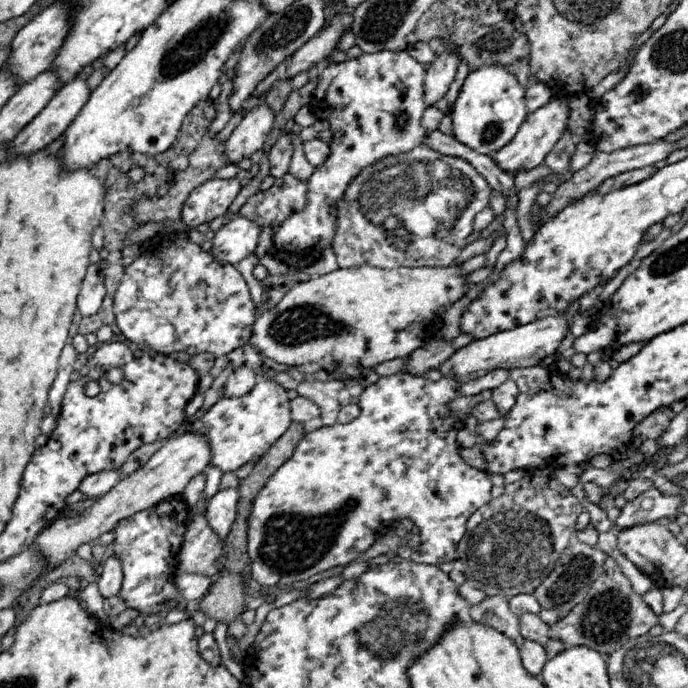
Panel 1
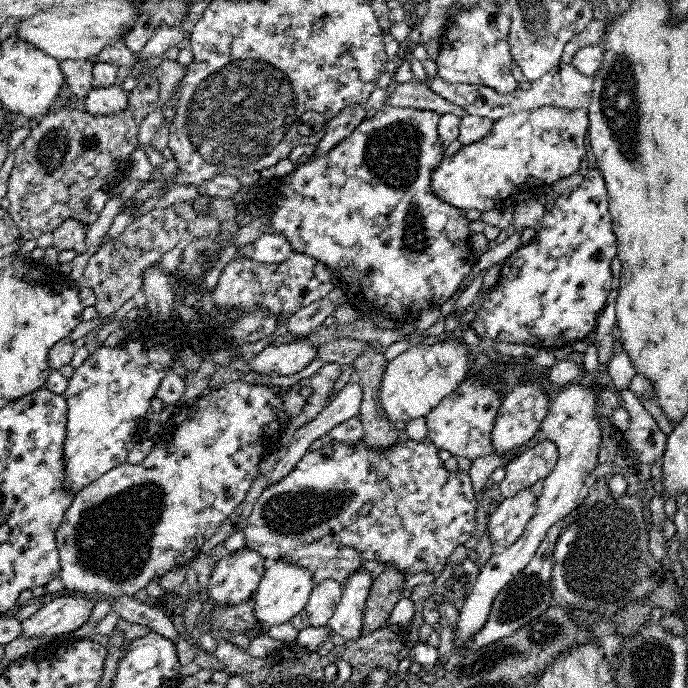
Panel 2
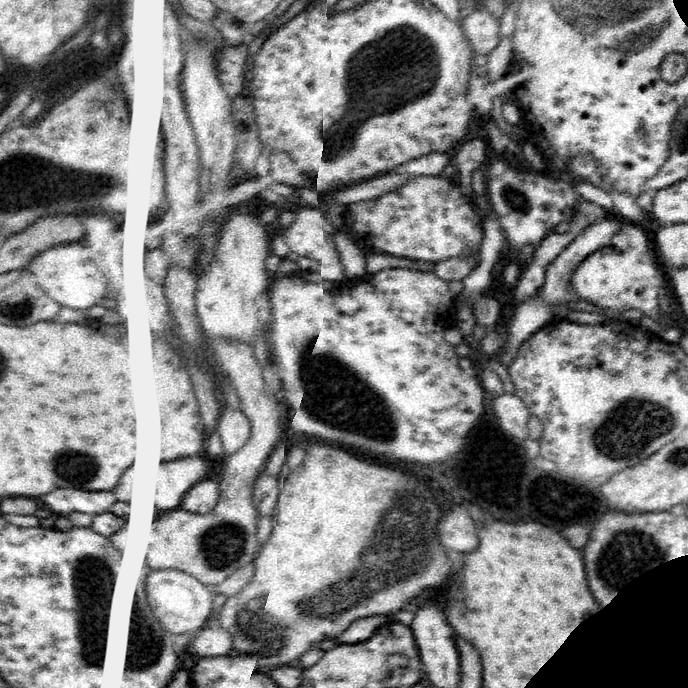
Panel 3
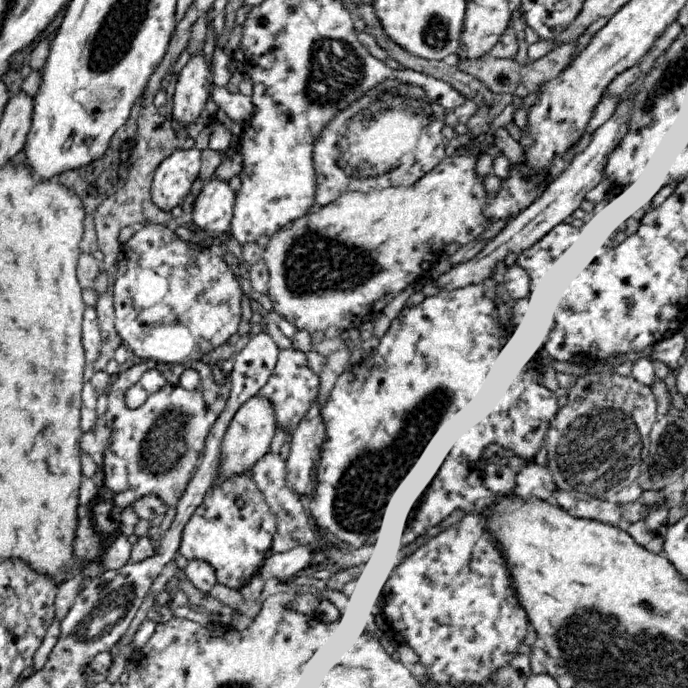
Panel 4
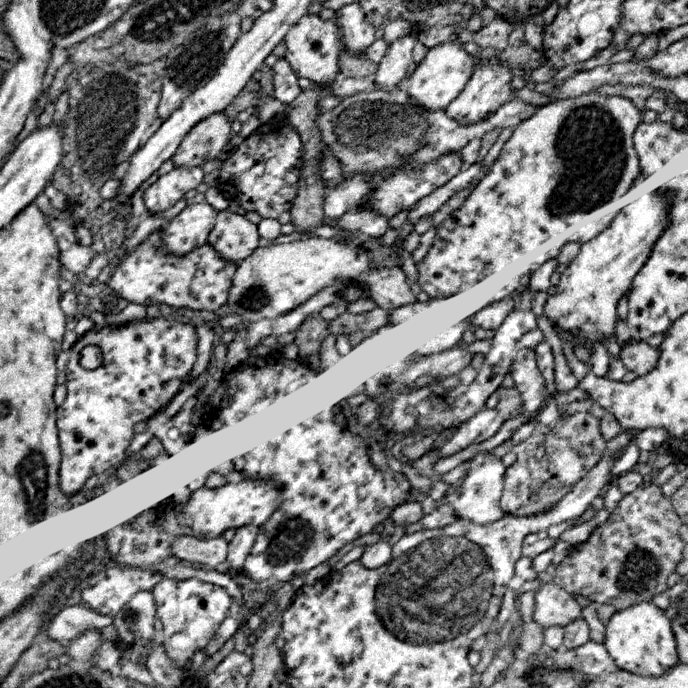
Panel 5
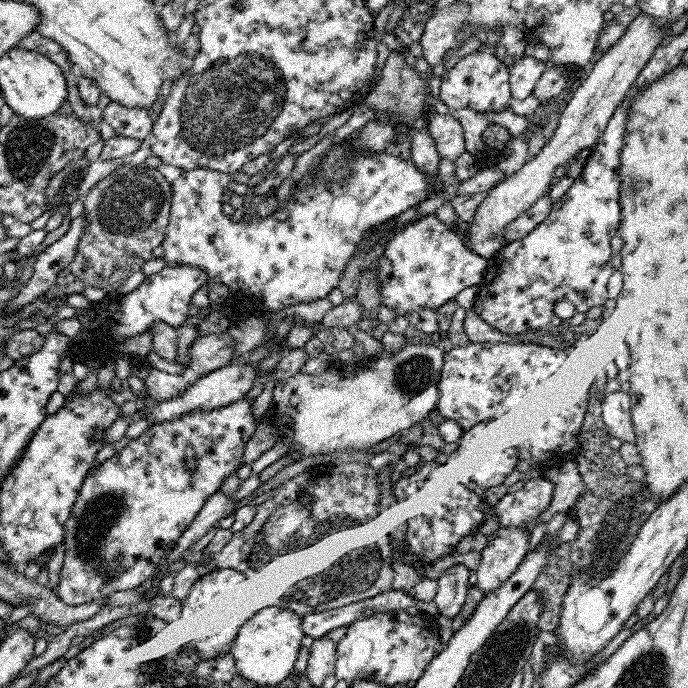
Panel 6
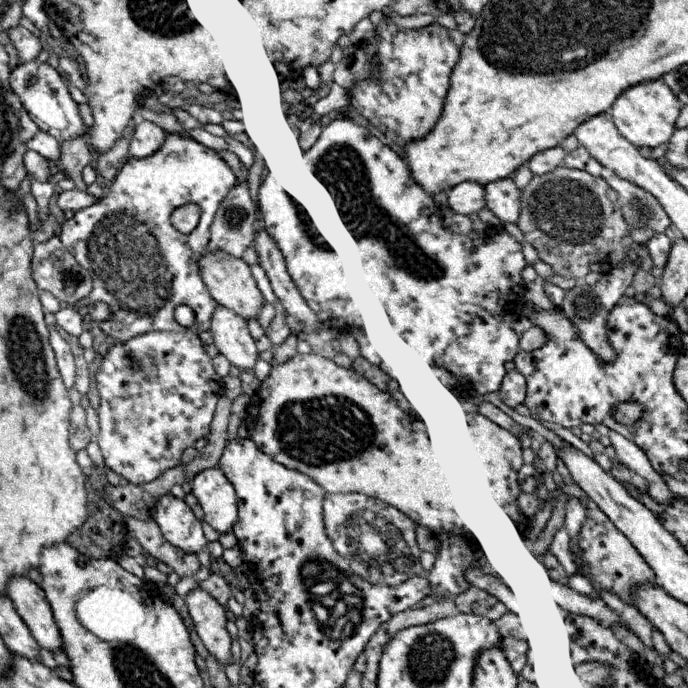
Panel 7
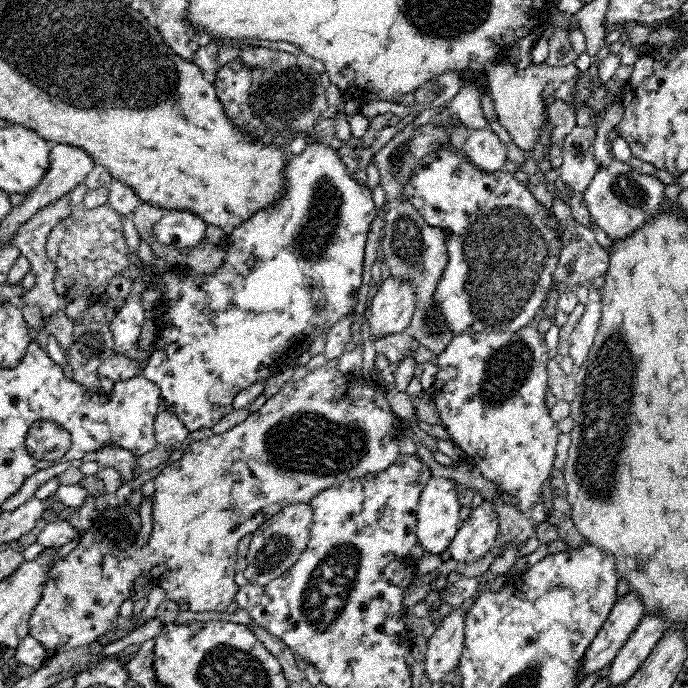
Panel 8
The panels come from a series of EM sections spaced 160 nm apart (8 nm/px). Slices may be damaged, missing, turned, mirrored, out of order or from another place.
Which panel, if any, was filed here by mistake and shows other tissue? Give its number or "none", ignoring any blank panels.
3

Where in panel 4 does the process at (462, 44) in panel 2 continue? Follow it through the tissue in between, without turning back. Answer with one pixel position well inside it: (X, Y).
(236, 540)

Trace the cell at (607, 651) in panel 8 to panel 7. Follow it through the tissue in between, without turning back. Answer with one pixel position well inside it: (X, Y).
(27, 597)

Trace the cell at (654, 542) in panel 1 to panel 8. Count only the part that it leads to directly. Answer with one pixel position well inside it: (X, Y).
(9, 337)

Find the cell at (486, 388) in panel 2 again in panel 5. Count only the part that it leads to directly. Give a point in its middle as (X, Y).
(235, 239)

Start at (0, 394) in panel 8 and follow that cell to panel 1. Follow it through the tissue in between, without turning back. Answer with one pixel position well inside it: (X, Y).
(555, 418)

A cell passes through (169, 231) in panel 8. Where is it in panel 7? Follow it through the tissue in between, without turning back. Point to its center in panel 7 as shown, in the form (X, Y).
(465, 198)

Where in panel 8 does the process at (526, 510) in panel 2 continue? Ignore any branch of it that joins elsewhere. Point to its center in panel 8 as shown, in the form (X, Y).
(443, 650)

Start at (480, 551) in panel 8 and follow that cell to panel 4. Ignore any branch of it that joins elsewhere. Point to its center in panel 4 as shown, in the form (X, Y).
(172, 180)

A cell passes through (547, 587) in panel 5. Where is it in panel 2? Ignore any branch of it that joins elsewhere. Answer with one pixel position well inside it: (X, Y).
(111, 101)

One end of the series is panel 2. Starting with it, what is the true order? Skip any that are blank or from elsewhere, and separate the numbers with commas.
2, 5, 6, 1, 4, 7, 8

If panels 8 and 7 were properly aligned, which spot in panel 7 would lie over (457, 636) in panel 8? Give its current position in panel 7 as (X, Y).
(207, 635)

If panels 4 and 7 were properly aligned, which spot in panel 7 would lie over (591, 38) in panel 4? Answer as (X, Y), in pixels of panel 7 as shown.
(619, 608)

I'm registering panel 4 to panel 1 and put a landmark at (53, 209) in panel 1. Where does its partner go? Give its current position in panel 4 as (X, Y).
(26, 249)

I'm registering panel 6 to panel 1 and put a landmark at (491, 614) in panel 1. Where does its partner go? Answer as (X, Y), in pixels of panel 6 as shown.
(136, 138)

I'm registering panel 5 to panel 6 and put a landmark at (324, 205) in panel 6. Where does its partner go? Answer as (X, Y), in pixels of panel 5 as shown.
(350, 481)

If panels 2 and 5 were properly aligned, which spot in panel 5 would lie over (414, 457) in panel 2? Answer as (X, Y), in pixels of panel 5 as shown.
(277, 216)

